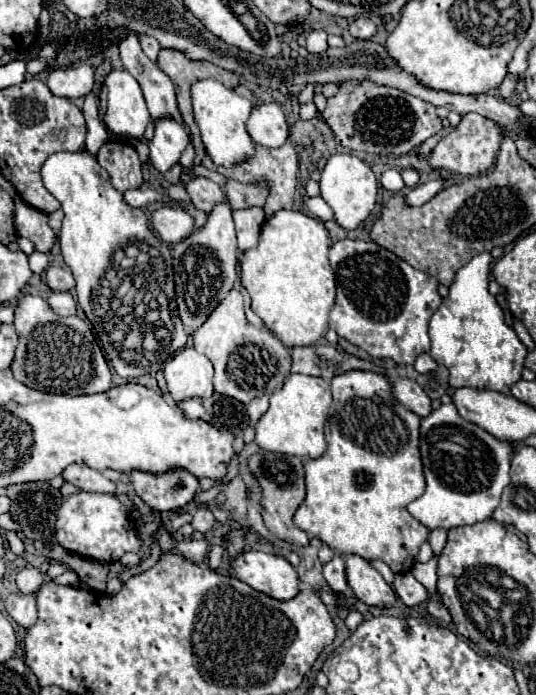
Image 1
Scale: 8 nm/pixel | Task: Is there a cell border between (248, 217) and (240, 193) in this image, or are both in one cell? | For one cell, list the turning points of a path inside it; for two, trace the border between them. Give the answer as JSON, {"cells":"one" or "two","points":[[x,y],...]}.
{"cells":"two","points":[[233,211],[252,207],[263,209]]}

